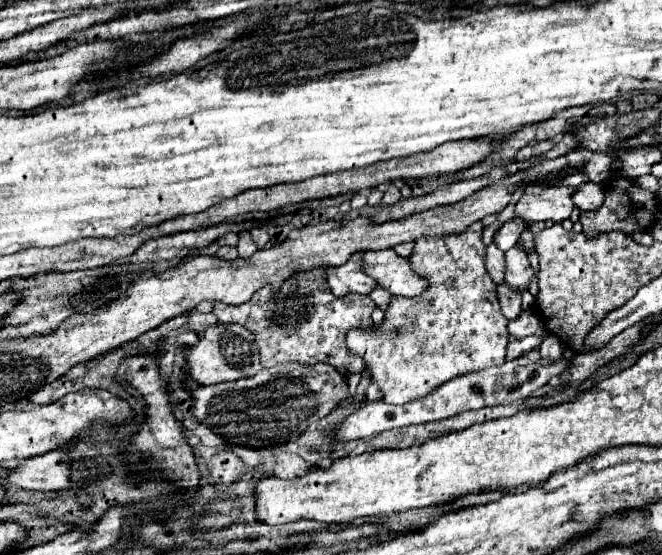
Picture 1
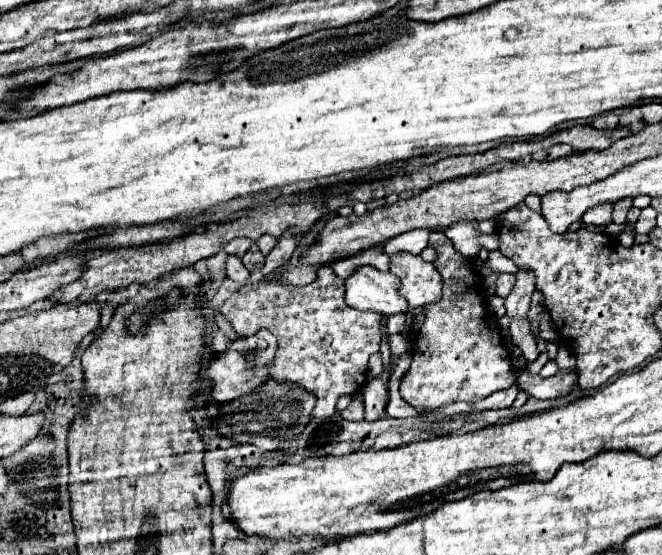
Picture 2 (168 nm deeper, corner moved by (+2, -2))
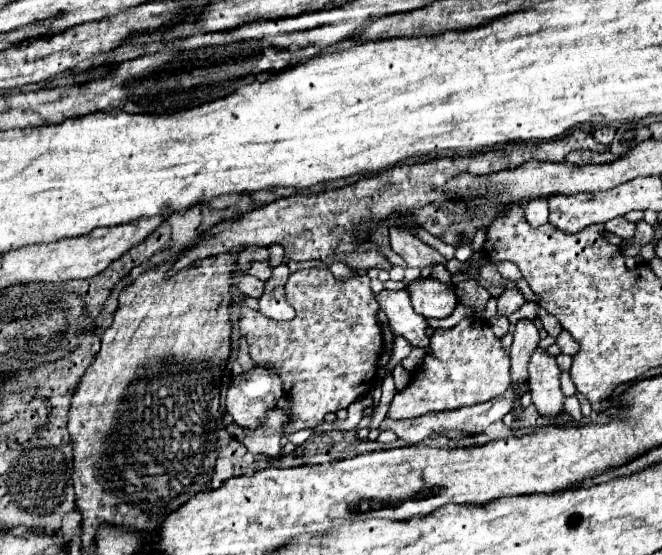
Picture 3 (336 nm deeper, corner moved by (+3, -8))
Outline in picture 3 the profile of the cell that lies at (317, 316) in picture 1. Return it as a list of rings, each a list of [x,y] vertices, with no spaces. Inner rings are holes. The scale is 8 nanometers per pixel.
[[[328,266],[298,270],[286,282],[286,300],[296,308],[296,318],[290,322],[270,320],[240,300],[240,330],[250,344],[252,360],[274,368],[280,376],[284,392],[292,400],[292,416],[284,432],[292,434],[314,428],[324,422],[328,412],[348,408],[374,388],[384,340],[376,316],[380,306],[366,274],[338,280]]]

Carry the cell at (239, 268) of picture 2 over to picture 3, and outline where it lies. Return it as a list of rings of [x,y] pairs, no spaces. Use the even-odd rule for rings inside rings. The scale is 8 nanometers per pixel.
[[[244,274],[244,276],[240,276],[240,284],[238,284],[238,288],[240,288],[240,292],[246,294],[246,296],[260,298],[262,292],[264,292],[264,282],[258,280],[258,278],[254,278],[254,276]]]

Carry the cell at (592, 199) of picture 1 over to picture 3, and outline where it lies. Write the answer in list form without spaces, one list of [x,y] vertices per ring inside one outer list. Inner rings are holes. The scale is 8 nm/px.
[[[614,218],[614,220],[608,220],[604,226],[606,226],[608,232],[620,236],[622,240],[632,238],[634,232],[636,232],[636,224],[634,224],[634,222],[628,222],[626,218]]]

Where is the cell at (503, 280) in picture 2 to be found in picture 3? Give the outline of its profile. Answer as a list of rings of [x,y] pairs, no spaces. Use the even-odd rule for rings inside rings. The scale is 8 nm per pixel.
[[[506,290],[498,298],[498,316],[510,316],[524,304],[524,296],[520,290]]]

